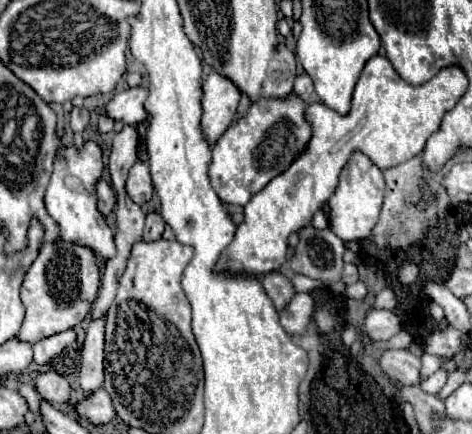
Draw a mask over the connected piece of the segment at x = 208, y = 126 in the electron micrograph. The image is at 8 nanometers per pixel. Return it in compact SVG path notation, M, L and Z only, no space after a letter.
M211 73L203 85L203 99L201 99L201 131L207 139L207 143L213 147L217 139L225 133L225 129L231 125L241 93L239 89L219 73Z

